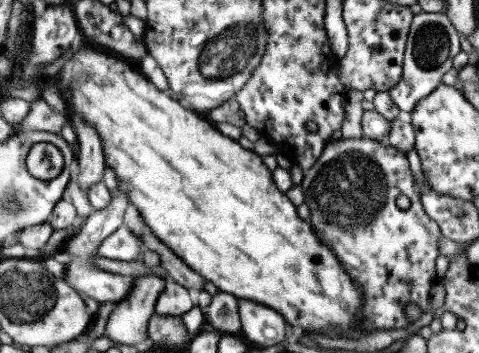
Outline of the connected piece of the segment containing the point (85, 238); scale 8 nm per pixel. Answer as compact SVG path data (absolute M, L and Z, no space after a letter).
M116 186L115 191L110 193L110 201L107 203L107 206L103 207L103 210L92 211L85 219L83 226L77 229L73 237L59 249L59 252L65 252L69 256L69 262L65 264L65 276L63 277L67 285L70 285L80 296L89 297L99 305L102 302L117 305L124 298L128 298L131 279L119 274L101 271L101 269L93 267L93 263L91 263L91 260L97 256L95 250L102 243L102 240L123 226L123 212L126 209L127 203L126 196Z

